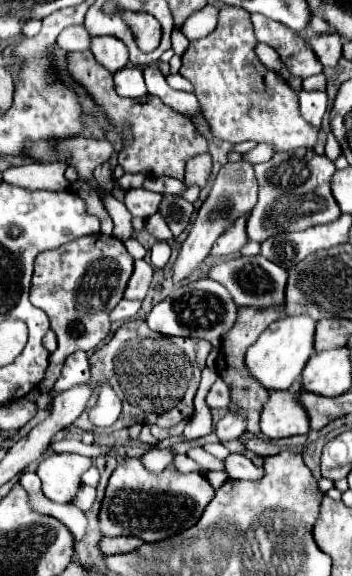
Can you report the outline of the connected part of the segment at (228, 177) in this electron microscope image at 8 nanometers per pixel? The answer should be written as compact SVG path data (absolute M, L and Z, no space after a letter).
M227 162L215 182L213 182L213 188L207 196L207 200L203 202L203 206L199 208L197 212L197 218L191 226L191 232L187 236L187 240L183 242L177 258L175 258L175 264L173 264L173 282L175 284L181 284L185 282L197 268L199 264L209 256L209 250L213 246L213 242L241 216L247 216L253 206L257 202L257 180L255 180L255 174L253 174L253 166L251 164L245 164L245 162Z

